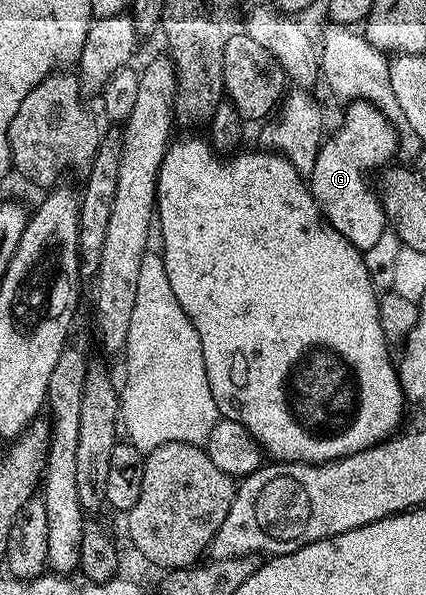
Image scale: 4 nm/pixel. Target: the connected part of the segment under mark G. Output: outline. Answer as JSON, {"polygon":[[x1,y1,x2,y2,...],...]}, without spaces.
{"polygon":[[353,101,346,107,349,108,345,111,341,128,322,142,315,169,307,176,307,186,326,221,351,246,364,253,387,229,385,210,381,208,378,192,369,188,365,174,381,163,381,139,396,140,399,131,374,103]]}

